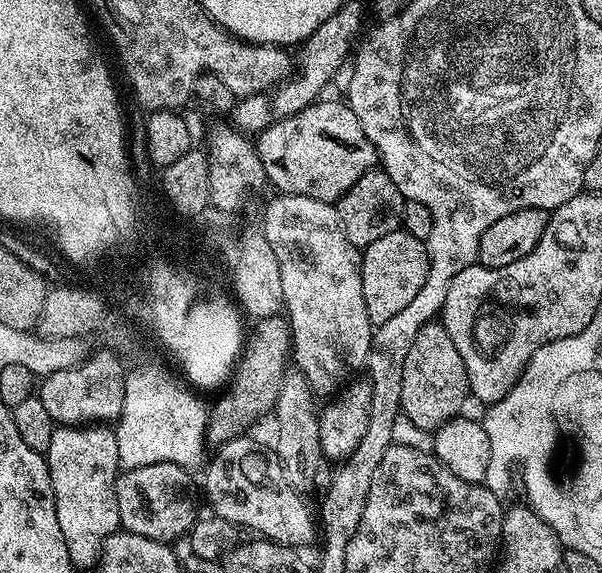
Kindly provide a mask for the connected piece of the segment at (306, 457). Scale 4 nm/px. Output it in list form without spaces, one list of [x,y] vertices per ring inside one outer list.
[[[301,371],[287,372],[282,381],[280,395],[274,404],[272,420],[278,424],[278,434],[274,437],[273,452],[282,470],[286,472],[288,483],[300,495],[325,490],[332,476],[332,467],[320,445],[320,405],[305,374]]]

